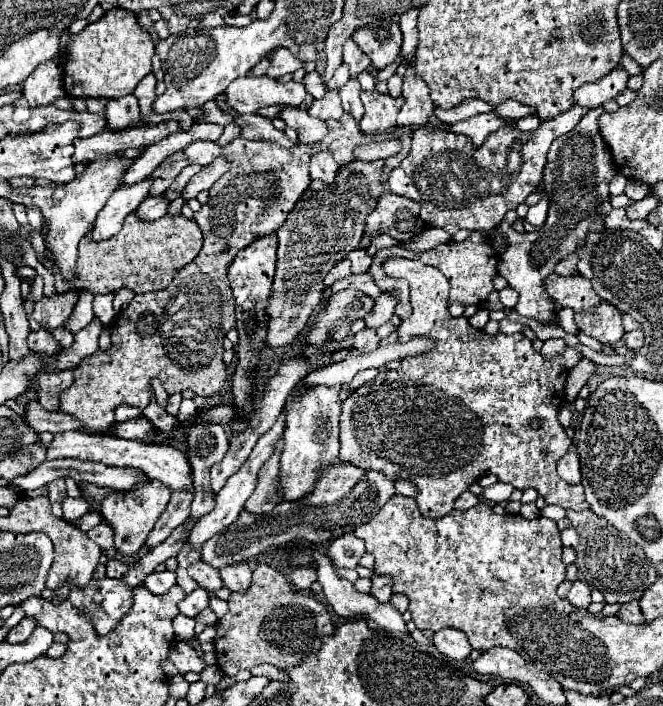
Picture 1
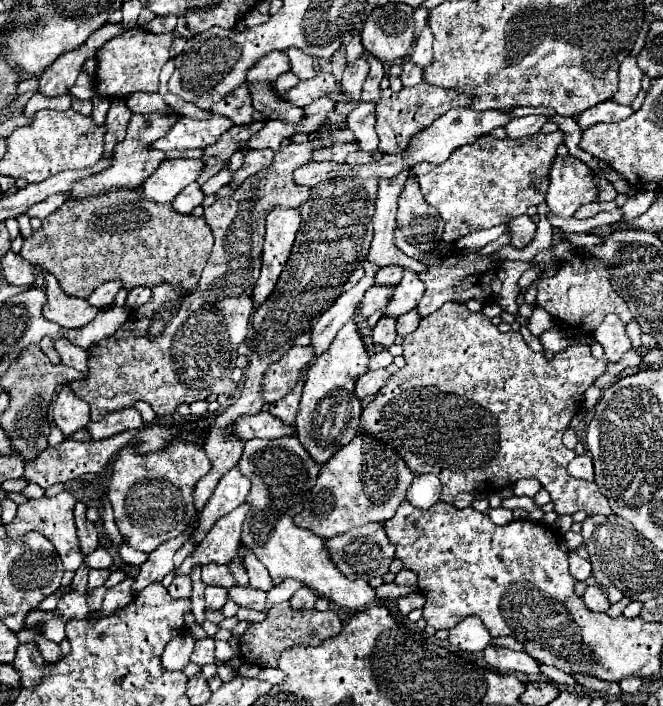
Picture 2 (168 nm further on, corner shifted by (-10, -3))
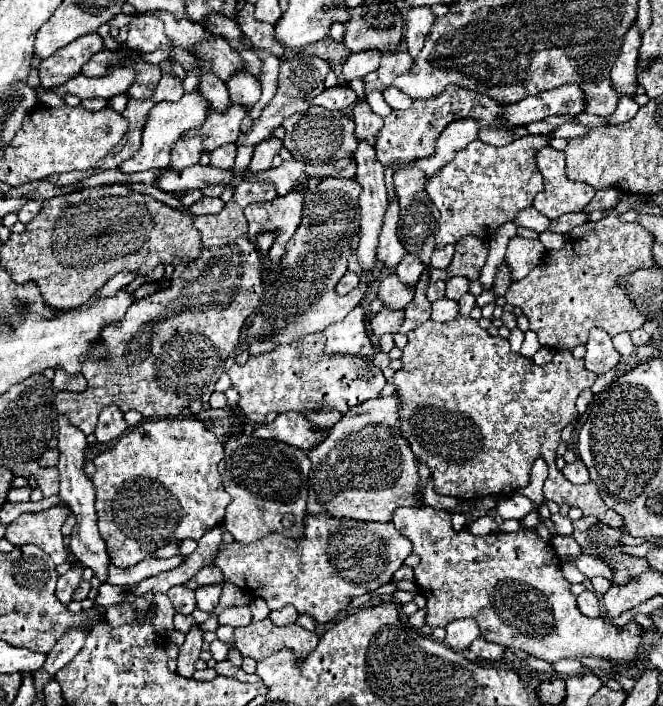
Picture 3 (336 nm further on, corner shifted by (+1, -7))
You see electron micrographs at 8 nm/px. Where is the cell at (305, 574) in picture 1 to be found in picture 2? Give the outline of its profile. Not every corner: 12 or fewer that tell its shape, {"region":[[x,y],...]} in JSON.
{"region":[[302,586],[290,598],[292,608],[314,608],[316,594]]}

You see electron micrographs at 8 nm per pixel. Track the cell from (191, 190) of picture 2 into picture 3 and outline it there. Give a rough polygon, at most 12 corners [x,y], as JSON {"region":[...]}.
{"region":[[203,196],[189,208],[195,216],[219,214],[225,206],[221,198]]}

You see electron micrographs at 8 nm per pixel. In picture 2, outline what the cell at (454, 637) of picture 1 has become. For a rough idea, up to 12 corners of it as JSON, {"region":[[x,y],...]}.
{"region":[[476,616],[450,630],[450,644],[466,652],[482,652],[490,634]]}

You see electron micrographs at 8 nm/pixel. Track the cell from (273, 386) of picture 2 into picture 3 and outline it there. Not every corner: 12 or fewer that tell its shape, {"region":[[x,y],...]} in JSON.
{"region":[[307,334],[229,368],[239,408],[349,412],[387,380]]}

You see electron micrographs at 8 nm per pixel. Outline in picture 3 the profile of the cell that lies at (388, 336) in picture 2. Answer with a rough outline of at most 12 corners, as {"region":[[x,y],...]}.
{"region":[[381,308],[371,320],[373,338],[399,332],[405,310]]}

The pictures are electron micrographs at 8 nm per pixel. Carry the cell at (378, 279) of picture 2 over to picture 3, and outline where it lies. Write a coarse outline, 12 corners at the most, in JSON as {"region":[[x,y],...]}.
{"region":[[393,196],[385,212],[377,258],[393,272],[405,256],[397,238],[399,202]]}

